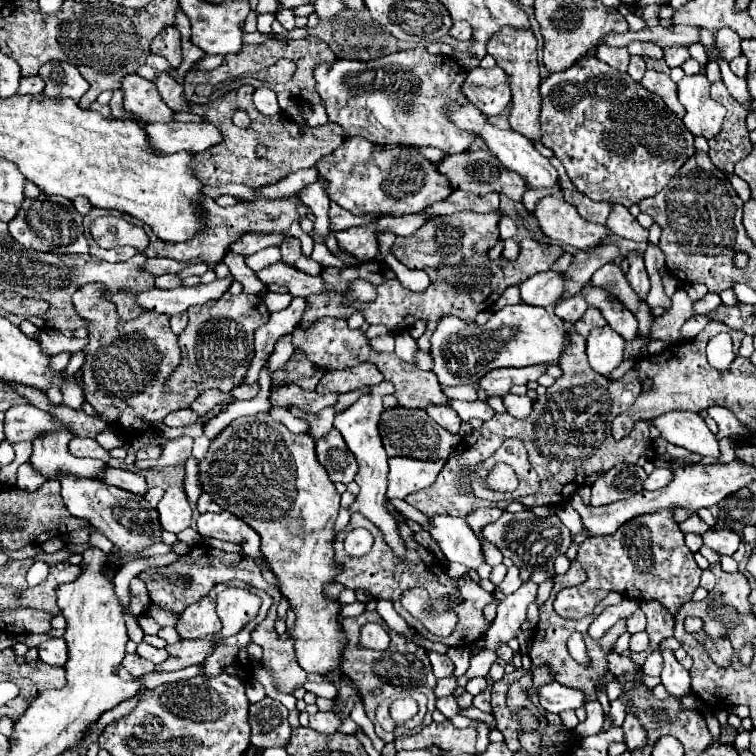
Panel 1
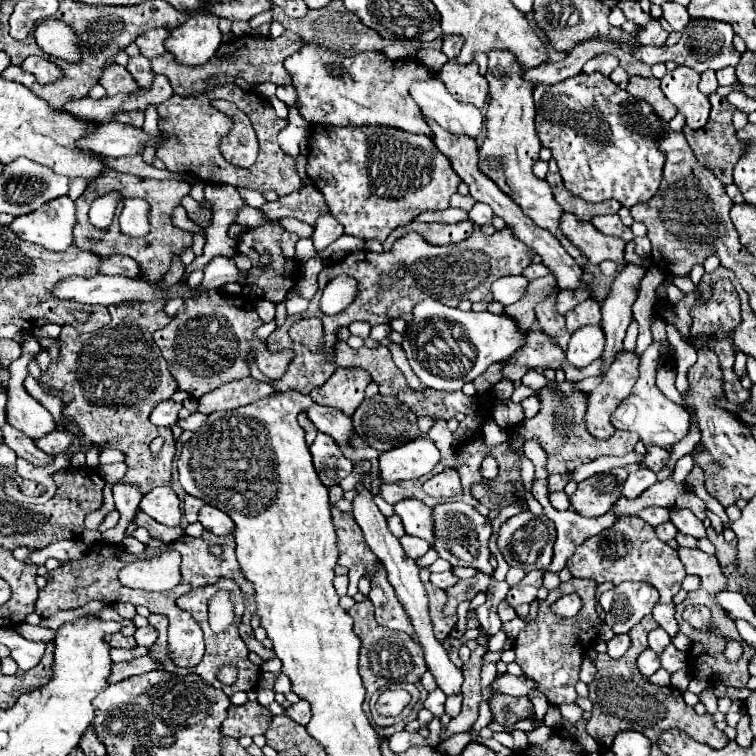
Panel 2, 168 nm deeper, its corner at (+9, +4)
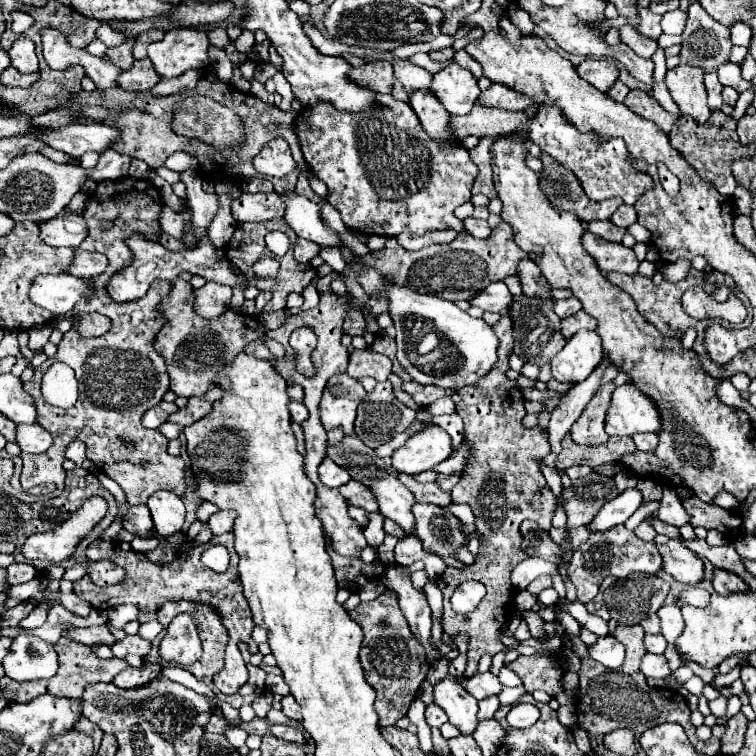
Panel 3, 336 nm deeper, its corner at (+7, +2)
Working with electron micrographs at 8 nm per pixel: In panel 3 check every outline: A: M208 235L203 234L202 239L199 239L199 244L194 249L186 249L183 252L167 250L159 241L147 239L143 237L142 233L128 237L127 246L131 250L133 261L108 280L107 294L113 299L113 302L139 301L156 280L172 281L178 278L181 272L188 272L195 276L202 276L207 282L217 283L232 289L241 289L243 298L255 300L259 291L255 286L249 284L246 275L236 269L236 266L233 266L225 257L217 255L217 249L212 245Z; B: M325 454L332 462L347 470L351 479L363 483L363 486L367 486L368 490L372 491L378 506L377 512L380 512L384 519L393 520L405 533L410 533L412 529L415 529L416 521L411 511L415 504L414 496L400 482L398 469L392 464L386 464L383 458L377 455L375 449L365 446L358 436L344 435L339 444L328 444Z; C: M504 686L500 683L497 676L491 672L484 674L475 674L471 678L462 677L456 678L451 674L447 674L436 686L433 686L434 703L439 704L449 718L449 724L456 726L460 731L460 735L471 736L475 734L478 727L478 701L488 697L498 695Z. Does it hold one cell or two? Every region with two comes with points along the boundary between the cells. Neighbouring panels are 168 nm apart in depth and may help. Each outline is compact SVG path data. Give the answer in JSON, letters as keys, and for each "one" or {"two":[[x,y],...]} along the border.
{"A":"one","B":"one","C":{"two":[[455,677],[465,689],[477,701]]}}

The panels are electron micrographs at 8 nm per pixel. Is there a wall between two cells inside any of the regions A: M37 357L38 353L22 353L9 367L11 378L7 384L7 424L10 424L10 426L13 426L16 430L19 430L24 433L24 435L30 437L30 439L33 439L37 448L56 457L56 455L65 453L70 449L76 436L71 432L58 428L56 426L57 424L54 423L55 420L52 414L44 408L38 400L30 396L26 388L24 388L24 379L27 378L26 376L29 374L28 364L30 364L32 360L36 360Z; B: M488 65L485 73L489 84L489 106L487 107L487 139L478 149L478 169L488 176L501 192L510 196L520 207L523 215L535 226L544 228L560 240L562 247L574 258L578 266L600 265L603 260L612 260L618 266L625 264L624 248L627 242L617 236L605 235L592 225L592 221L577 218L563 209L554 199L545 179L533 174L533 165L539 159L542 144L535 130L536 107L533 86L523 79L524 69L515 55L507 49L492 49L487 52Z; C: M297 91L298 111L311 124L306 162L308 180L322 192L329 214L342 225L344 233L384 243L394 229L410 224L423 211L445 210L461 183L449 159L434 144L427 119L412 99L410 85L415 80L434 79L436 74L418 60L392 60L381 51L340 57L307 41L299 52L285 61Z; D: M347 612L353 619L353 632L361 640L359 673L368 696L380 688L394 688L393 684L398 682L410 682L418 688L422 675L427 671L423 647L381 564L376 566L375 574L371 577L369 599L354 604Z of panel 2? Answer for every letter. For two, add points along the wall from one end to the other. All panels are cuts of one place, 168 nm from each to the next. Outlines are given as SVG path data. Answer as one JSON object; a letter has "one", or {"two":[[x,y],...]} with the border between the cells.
{"A":{"two":[[57,428],[45,435],[33,440]]},"B":{"two":[[563,212],[558,219],[558,230],[585,257],[588,263]]},"C":{"two":[[311,124],[386,125],[426,135],[432,139]]},"D":{"two":[[369,599],[373,605],[374,618],[379,623],[404,632],[419,644]]}}

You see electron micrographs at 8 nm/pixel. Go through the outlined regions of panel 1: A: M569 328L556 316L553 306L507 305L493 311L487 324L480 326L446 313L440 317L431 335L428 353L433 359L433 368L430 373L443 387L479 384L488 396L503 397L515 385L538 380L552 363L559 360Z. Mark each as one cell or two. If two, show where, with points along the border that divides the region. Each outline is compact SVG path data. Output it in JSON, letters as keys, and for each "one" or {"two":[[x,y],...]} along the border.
{"A":{"two":[[549,365],[543,362],[520,367],[497,367],[489,371],[478,383]]}}

